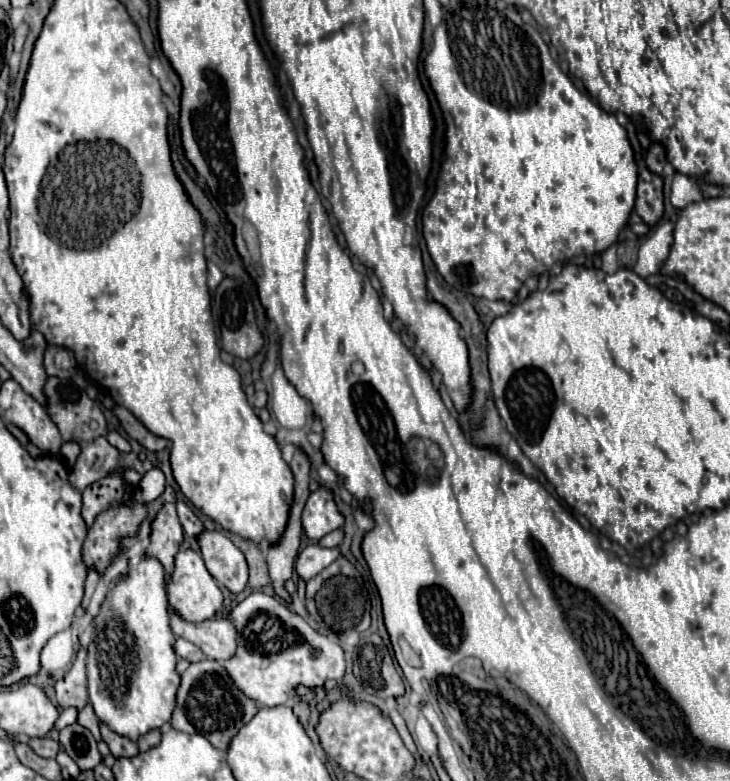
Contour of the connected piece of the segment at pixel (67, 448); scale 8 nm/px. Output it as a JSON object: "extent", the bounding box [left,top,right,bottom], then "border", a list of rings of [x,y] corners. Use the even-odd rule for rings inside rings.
{"extent":[60,442,80,466],"border":[[[64,442],[64,444],[62,444],[62,450],[60,450],[60,460],[62,460],[66,466],[72,466],[74,460],[78,458],[78,452],[80,452],[80,444]]]}

